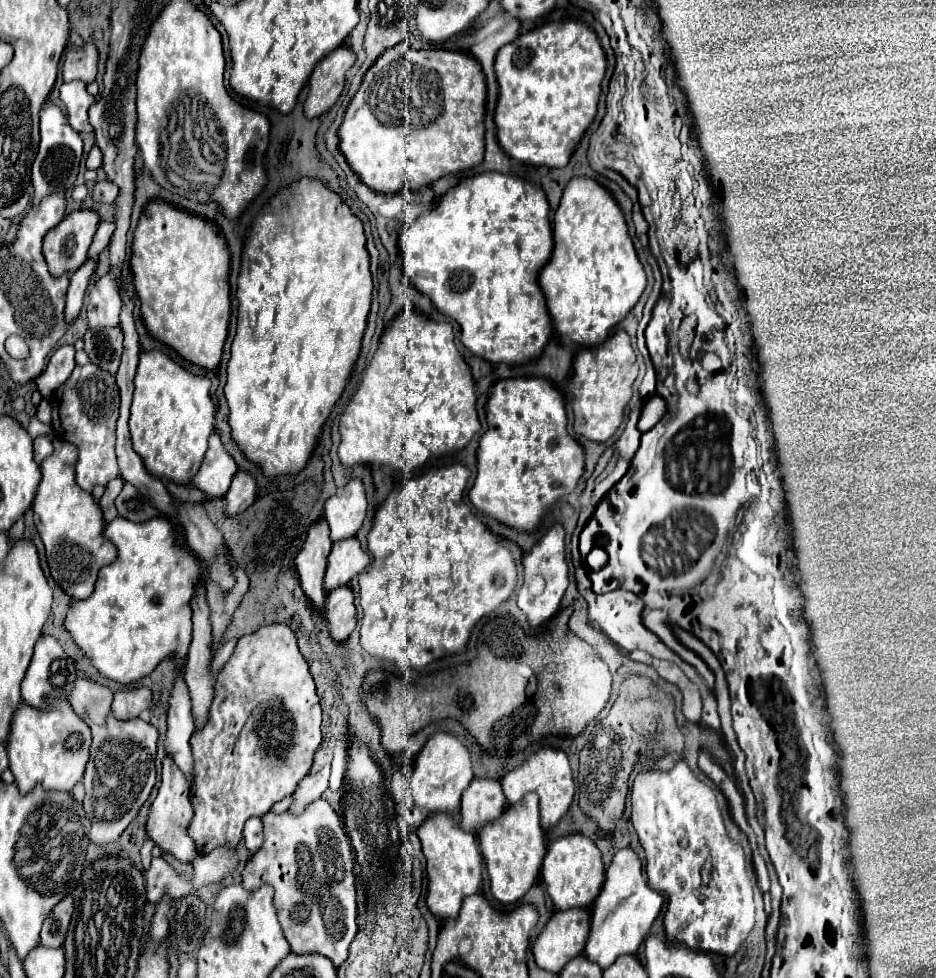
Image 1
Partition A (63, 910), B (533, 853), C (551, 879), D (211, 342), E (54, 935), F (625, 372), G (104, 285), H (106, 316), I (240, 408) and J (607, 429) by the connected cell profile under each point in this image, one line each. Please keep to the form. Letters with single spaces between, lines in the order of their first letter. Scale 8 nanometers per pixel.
A E
B
C
D
F J
G H
I

